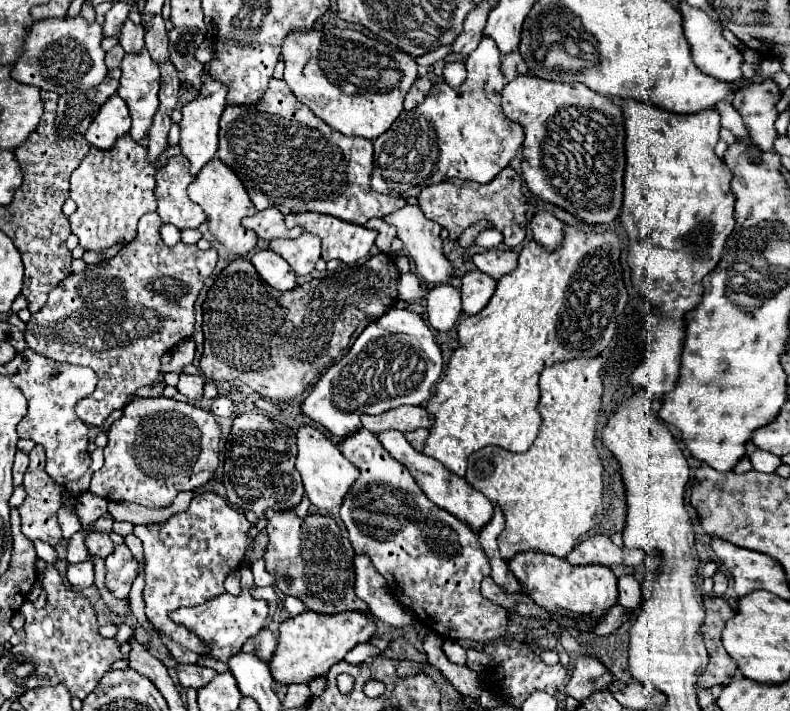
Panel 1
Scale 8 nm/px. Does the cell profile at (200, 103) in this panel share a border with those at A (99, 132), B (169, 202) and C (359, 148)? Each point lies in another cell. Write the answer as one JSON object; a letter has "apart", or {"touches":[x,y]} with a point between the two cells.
{"A":"apart","B":{"touches":[189,164]},"C":{"touches":[218,130]}}

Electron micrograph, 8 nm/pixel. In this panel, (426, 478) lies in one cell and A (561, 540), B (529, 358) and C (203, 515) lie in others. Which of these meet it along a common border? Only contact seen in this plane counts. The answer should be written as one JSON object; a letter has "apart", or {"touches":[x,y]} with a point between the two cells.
{"A":{"touches":[478,491]},"B":{"touches":[442,464]},"C":"apart"}

